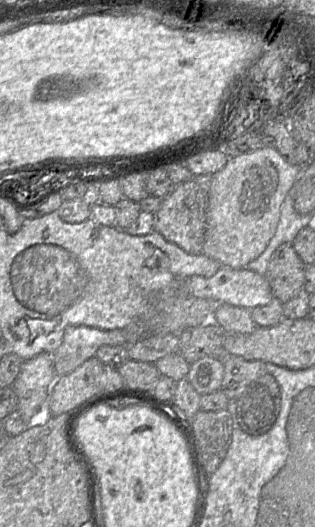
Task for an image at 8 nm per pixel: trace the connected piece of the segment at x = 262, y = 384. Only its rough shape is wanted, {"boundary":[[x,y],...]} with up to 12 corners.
{"boundary":[[269,373],[236,399],[237,422],[262,435],[281,410],[280,386]]}

